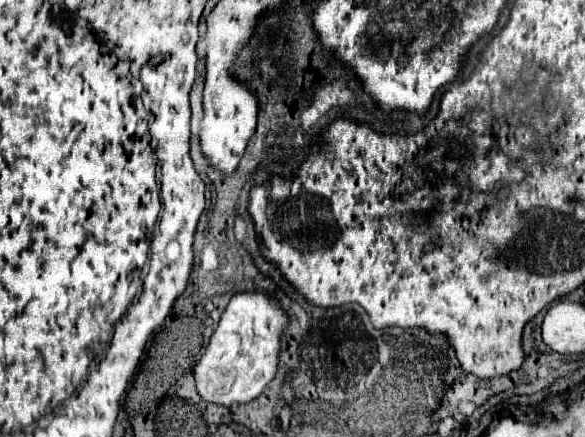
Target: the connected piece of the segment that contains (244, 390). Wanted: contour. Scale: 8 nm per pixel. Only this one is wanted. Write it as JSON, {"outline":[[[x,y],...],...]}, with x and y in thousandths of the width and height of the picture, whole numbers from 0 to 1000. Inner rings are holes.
{"outline":[[[403,670],[383,707],[373,748],[328,840],[338,904],[369,927],[397,931],[438,913],[472,854],[479,771],[492,748],[489,716],[455,670]]]}

